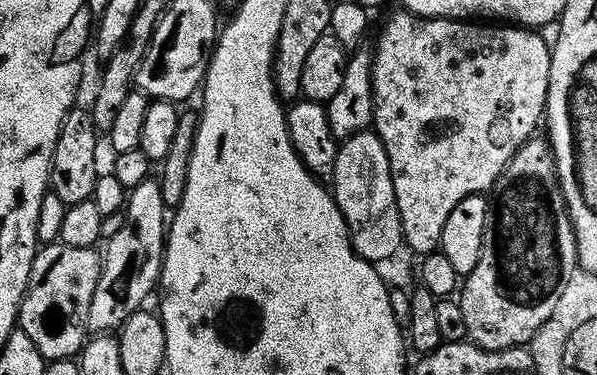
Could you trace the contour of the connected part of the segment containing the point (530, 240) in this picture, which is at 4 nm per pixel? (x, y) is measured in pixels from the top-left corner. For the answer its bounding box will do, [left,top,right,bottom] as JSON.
[456,136,578,349]

